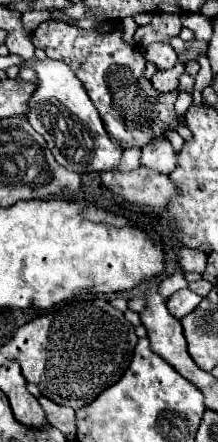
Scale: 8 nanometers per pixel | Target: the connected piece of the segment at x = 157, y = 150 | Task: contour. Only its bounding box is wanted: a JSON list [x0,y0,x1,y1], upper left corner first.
[140,140,176,174]

